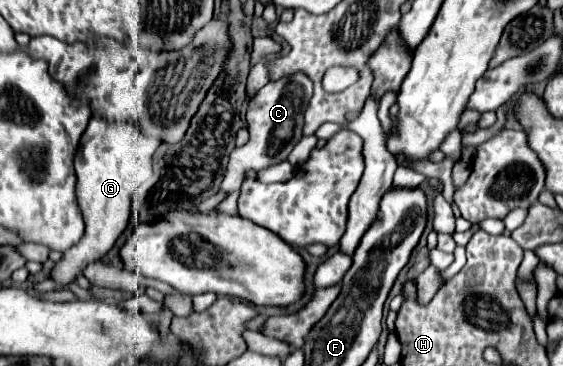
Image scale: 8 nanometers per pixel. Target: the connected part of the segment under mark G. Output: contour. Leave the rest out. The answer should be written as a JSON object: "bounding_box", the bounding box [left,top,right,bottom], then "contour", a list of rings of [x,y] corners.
{"bounding_box":[53,118,161,284],"contour":[[[91,118],[87,130],[81,136],[81,144],[75,156],[77,188],[81,212],[85,212],[85,238],[73,250],[67,250],[63,260],[53,268],[53,278],[61,284],[73,282],[81,268],[97,258],[103,258],[125,232],[131,220],[131,196],[135,188],[145,182],[153,172],[153,154],[161,146],[161,138],[143,134],[133,122],[105,122]]]}

